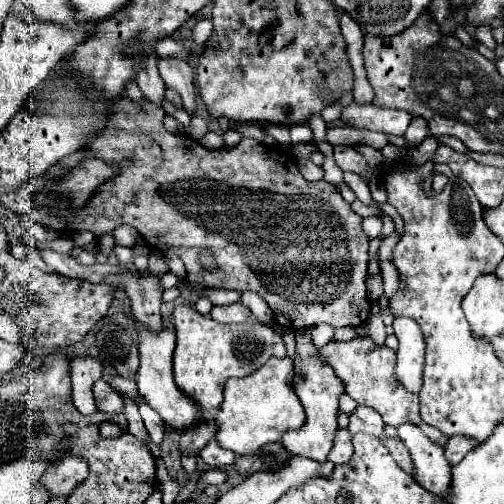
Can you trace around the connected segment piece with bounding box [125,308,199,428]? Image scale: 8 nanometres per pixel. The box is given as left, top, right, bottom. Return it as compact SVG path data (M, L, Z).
M125 308L125 314L129 318L133 318L135 328L139 332L139 370L137 370L137 386L141 396L145 398L145 402L161 414L163 422L167 422L173 428L189 428L193 424L197 424L199 420L199 406L193 404L193 400L189 400L177 386L173 380L173 350L175 350L175 328L173 326L163 326L163 330L159 334L149 332L143 324L137 324L133 310Z

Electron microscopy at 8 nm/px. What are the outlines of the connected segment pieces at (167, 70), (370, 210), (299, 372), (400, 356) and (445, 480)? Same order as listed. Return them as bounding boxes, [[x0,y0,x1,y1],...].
[[157,58,195,112],[353,200,383,218],[281,330,345,462],[393,318,425,390],[397,426,451,496]]

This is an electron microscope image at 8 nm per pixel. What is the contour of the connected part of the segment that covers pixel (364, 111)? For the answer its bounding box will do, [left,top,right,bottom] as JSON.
[341,102,411,136]

